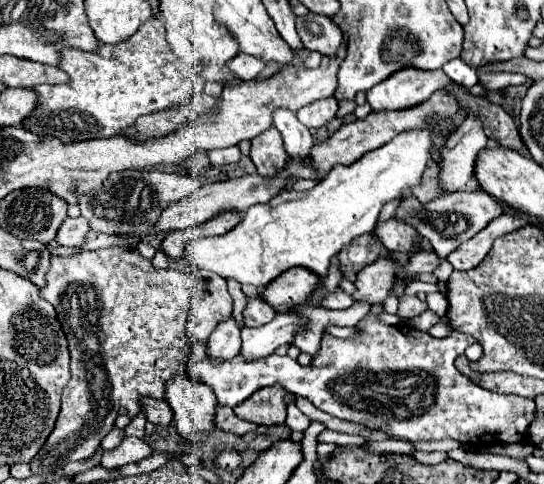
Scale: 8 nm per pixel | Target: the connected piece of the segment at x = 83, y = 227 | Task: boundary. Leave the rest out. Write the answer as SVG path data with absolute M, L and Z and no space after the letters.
M84 216L66 218L62 222L62 228L58 230L56 242L60 246L80 246L86 242L88 230L90 230L90 226L88 226L88 220L84 220Z

